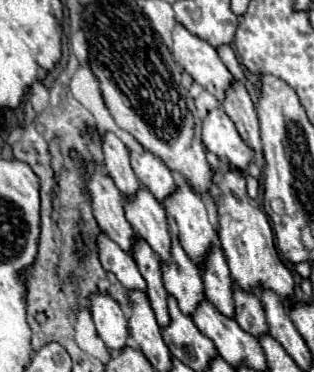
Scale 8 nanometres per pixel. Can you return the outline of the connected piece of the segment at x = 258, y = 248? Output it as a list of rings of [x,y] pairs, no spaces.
[[[228,169],[218,183],[220,189],[220,205],[218,205],[218,237],[222,243],[222,251],[226,255],[230,273],[234,281],[246,289],[252,291],[256,287],[272,289],[284,299],[294,299],[294,279],[292,273],[282,263],[276,245],[274,245],[274,233],[270,229],[270,223],[266,215],[250,201],[246,193],[246,177],[240,169]]]

